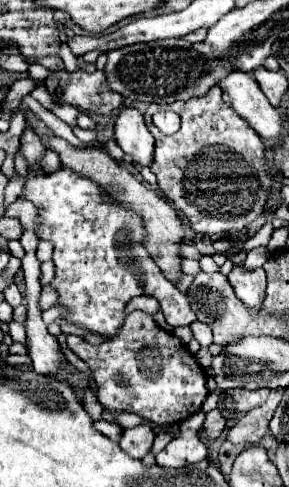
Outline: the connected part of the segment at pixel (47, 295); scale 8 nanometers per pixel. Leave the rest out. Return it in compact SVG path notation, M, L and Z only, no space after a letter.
M46 285L44 287L44 291L42 291L42 297L40 297L40 311L46 311L46 309L50 309L54 303L56 303L56 291L52 291L50 289L50 285Z

